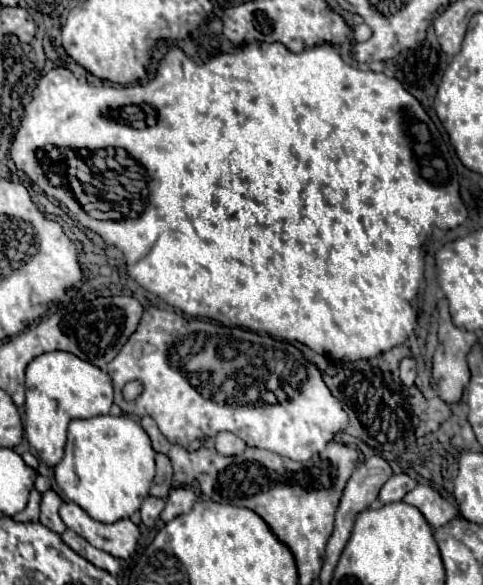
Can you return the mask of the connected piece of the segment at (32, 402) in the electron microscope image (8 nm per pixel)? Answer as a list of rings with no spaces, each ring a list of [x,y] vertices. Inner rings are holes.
[[[45,352],[33,358],[25,370],[25,436],[37,456],[55,466],[63,458],[67,424],[73,418],[93,418],[109,414],[113,404],[111,378],[97,366],[77,358],[71,352]]]

